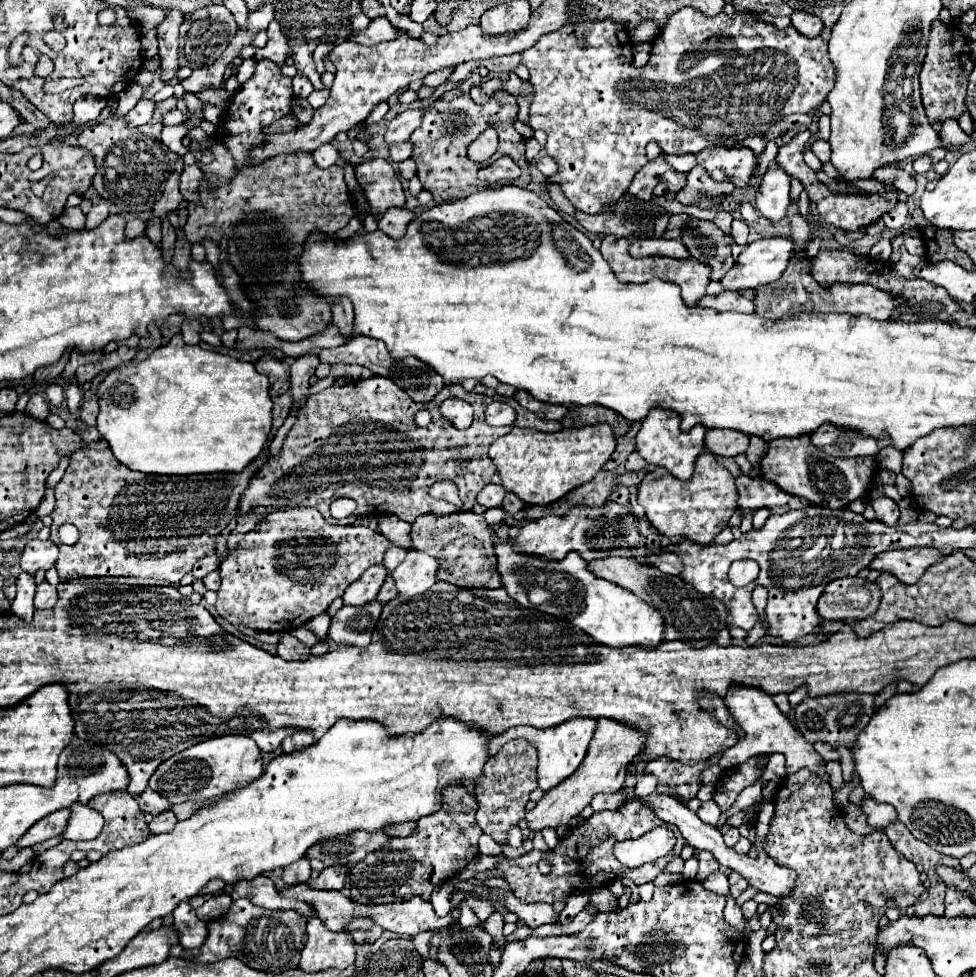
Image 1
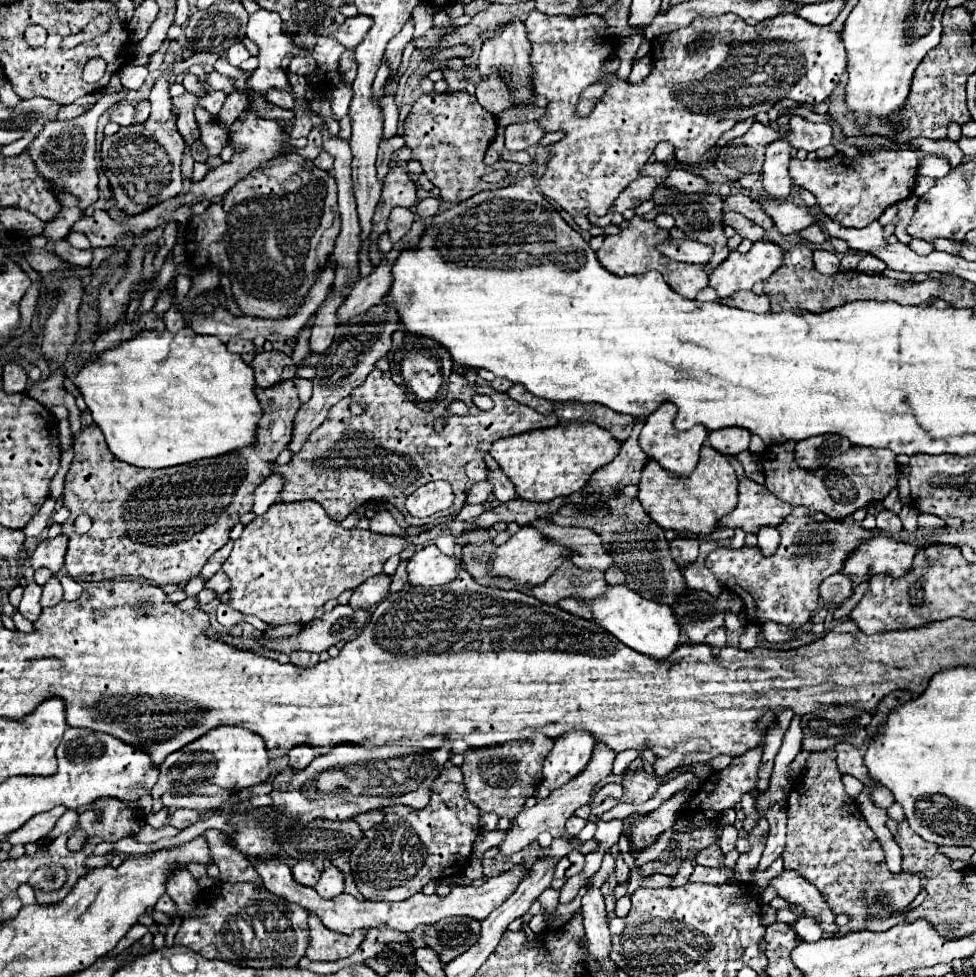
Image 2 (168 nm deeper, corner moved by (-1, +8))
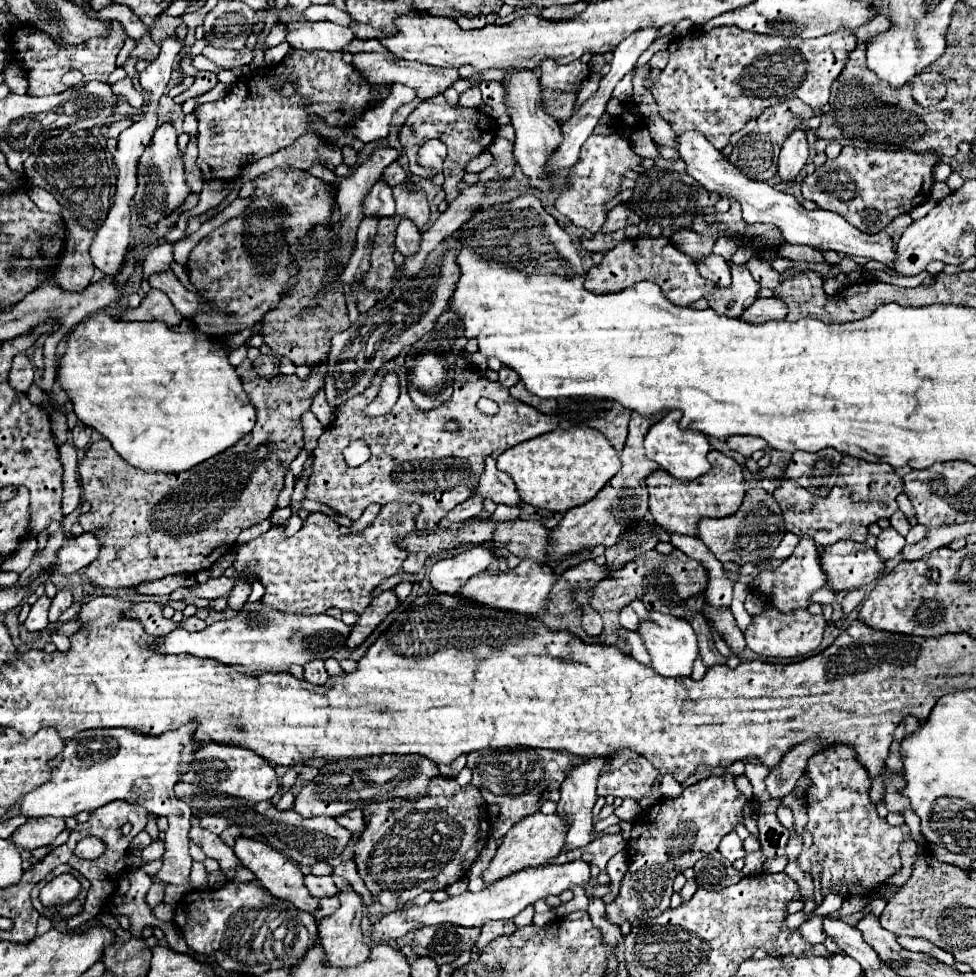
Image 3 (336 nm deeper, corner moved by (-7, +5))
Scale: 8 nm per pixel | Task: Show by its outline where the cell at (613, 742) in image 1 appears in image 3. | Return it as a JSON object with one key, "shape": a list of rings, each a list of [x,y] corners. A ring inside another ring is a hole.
{"shape":[[[536,812],[528,818],[524,818],[522,822],[518,822],[516,826],[512,826],[508,830],[508,834],[504,836],[504,842],[498,846],[490,866],[482,872],[482,880],[486,884],[492,884],[512,872],[520,872],[522,868],[528,866],[544,866],[548,864],[548,860],[556,858],[562,848],[564,848],[564,832],[566,832],[566,820],[564,816],[558,814],[542,814]]]}

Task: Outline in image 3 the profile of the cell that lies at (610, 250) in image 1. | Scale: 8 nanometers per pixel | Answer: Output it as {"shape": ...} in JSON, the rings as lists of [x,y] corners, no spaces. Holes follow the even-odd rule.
{"shape":[[[640,236],[636,240],[626,240],[624,244],[618,244],[614,250],[604,254],[602,266],[590,268],[584,280],[584,288],[596,294],[612,294],[642,280],[656,282],[664,292],[664,296],[676,306],[690,306],[692,302],[696,302],[714,288],[714,284],[708,284],[708,280],[704,280],[698,274],[694,260],[684,252],[680,252],[678,248],[674,248],[672,242],[664,236],[660,238]]]}

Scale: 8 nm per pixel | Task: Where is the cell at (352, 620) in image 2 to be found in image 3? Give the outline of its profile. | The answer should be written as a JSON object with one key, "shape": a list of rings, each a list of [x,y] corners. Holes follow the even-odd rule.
{"shape":[[[248,602],[234,618],[206,626],[202,632],[176,628],[158,642],[160,654],[192,654],[220,660],[222,664],[246,666],[254,674],[288,672],[292,664],[334,658],[344,646],[350,628],[328,614],[284,614],[262,602]]]}

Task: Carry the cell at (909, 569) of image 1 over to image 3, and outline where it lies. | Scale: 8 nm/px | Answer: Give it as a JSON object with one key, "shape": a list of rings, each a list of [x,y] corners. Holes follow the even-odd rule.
{"shape":[[[838,540],[820,552],[820,566],[834,592],[854,590],[880,578],[884,562],[876,550],[852,540]]]}

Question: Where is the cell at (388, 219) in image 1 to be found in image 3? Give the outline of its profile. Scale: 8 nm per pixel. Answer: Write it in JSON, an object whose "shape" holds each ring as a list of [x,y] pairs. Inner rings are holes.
{"shape":[[[400,220],[396,230],[396,250],[408,258],[420,250],[420,230],[410,220]]]}

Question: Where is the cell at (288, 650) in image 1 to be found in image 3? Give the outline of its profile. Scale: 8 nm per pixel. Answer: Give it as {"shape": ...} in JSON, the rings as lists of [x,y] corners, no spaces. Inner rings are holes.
{"shape":[[[310,660],[308,664],[304,664],[304,680],[308,680],[310,684],[326,684],[328,674],[324,670],[324,662]]]}

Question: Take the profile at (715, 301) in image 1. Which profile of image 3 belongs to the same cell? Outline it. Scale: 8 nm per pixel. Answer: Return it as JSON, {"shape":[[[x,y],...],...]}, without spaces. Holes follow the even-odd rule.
{"shape":[[[758,298],[750,308],[744,310],[742,320],[752,324],[762,324],[768,320],[784,320],[788,306],[778,298]]]}

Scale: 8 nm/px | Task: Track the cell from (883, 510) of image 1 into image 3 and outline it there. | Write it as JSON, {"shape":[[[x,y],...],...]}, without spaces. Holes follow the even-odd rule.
{"shape":[[[886,528],[886,530],[882,530],[882,534],[878,536],[876,552],[878,552],[878,556],[886,562],[886,560],[894,558],[896,554],[900,554],[904,546],[906,546],[906,540],[904,540],[894,528]]]}

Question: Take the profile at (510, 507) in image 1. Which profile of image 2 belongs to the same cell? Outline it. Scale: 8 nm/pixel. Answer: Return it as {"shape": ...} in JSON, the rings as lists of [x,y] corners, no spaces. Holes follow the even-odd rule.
{"shape":[[[502,471],[488,473],[488,481],[492,481],[492,485],[494,485],[494,497],[500,503],[506,503],[506,501],[510,501],[510,499],[516,497],[516,491],[514,491],[512,481]]]}

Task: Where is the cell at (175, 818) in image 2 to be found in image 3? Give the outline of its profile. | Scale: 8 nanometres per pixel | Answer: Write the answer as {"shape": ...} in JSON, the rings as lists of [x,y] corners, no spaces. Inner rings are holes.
{"shape":[[[204,816],[204,818],[200,818],[200,824],[202,824],[202,828],[206,828],[214,834],[220,834],[222,830],[226,830],[230,826],[224,816]]]}

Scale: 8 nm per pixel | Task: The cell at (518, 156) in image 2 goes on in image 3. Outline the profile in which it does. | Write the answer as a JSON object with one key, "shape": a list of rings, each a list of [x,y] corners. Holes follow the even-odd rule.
{"shape":[[[482,152],[474,160],[470,160],[470,164],[466,164],[466,172],[482,172],[490,162],[492,162],[492,154],[490,152]]]}

